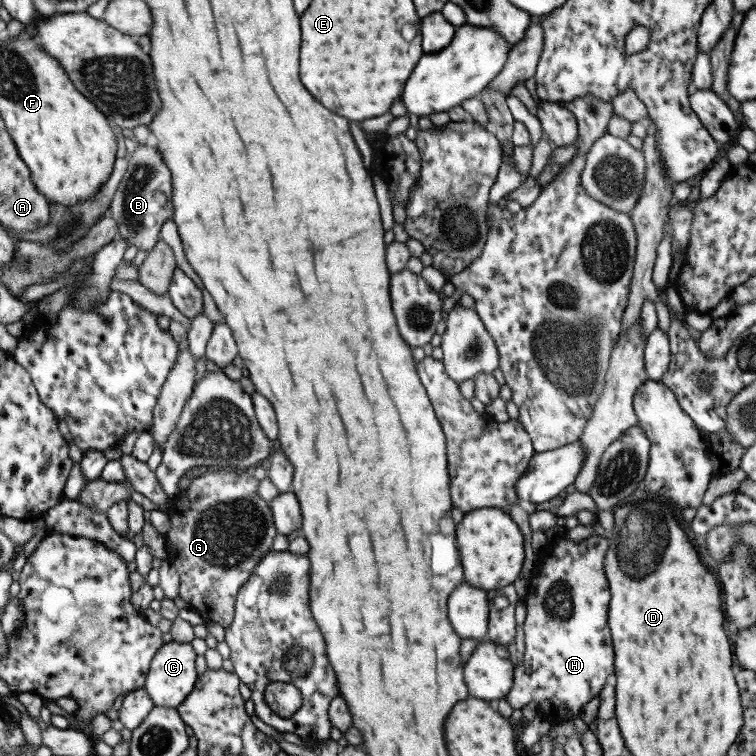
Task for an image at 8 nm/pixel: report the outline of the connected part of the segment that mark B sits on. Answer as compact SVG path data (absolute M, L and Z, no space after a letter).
M147 145L135 147L128 157L123 173L109 203L107 214L116 222L116 236L124 238L128 246L145 252L158 241L160 226L166 218L172 218L170 172L156 148Z

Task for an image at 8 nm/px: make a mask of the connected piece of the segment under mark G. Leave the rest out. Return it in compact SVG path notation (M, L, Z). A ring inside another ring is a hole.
M222 469L205 471L191 479L187 488L167 504L165 513L170 526L163 536L166 540L166 556L178 575L178 596L188 604L188 608L197 611L205 622L215 622L222 627L231 624L237 592L260 558L270 550L276 535L270 508L267 501L257 496L257 485L258 480L249 472Z

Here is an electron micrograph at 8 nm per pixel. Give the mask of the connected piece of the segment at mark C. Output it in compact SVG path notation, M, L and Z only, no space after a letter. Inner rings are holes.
M169 641L155 651L144 680L144 689L155 706L174 709L186 699L198 677L194 665L195 657L190 643Z

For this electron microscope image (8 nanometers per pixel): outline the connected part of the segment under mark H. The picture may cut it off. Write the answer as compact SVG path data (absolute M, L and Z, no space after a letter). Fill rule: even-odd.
M560 534L552 537L537 557L534 573L529 578L530 589L524 597L523 659L513 668L512 685L504 696L511 708L520 709L533 702L537 714L544 716L551 726L562 721L576 720L583 705L598 696L605 678L613 672L612 638L606 623L610 594L603 569L608 546L608 539L600 534L592 534L577 541L571 541Z

